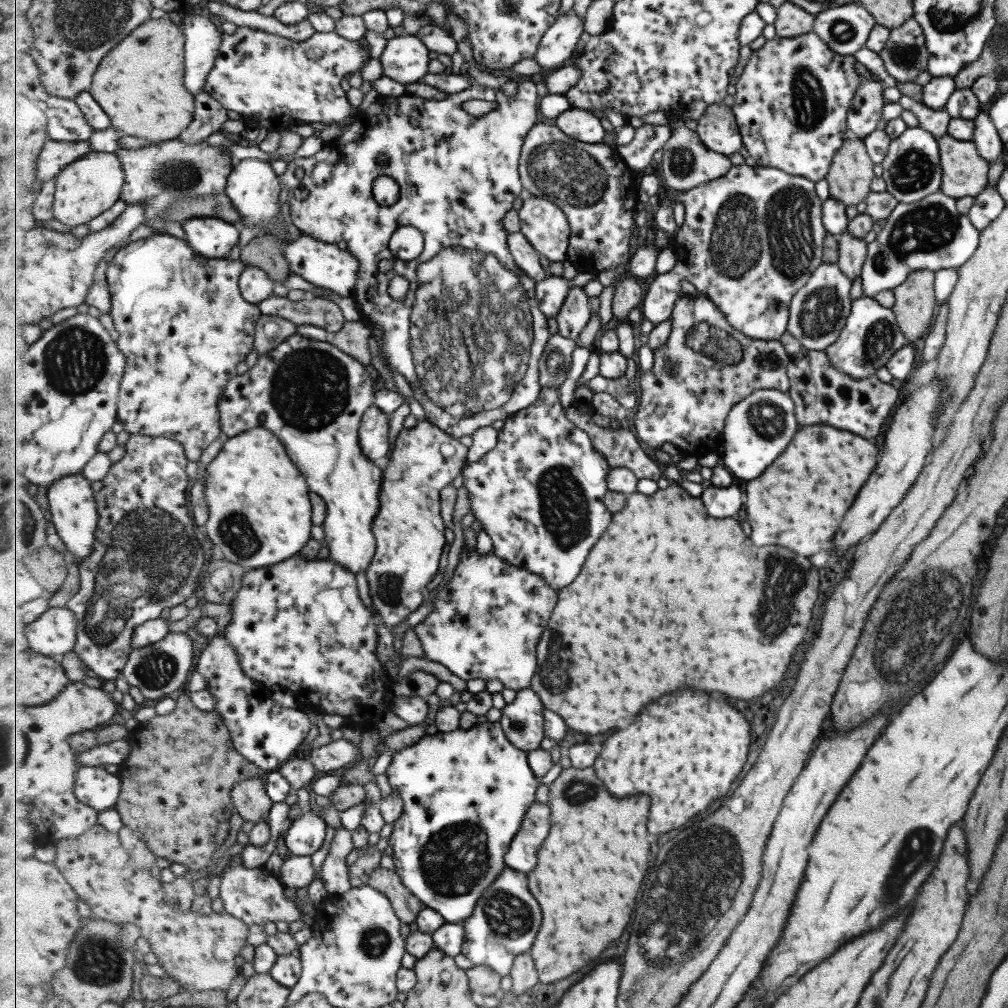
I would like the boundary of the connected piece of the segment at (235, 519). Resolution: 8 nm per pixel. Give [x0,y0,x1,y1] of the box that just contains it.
[204,427,313,569]

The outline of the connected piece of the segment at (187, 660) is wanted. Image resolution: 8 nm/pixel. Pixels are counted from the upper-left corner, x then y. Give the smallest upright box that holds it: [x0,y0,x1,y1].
[122,632,195,701]

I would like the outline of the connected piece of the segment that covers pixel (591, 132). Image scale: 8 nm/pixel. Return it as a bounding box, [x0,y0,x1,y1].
[556,107,606,144]

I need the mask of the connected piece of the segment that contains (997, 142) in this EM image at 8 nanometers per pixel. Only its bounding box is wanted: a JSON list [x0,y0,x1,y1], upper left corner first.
[970,109,1007,164]

